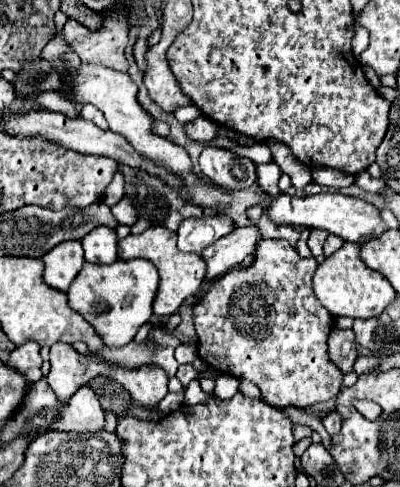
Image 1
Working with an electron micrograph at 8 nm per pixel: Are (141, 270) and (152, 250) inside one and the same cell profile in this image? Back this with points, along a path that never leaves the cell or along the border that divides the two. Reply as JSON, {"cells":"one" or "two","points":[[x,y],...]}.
{"cells":"two","points":[[118,259],[124,261],[137,258],[145,259],[156,267],[160,276],[160,282],[152,305],[154,315]]}

